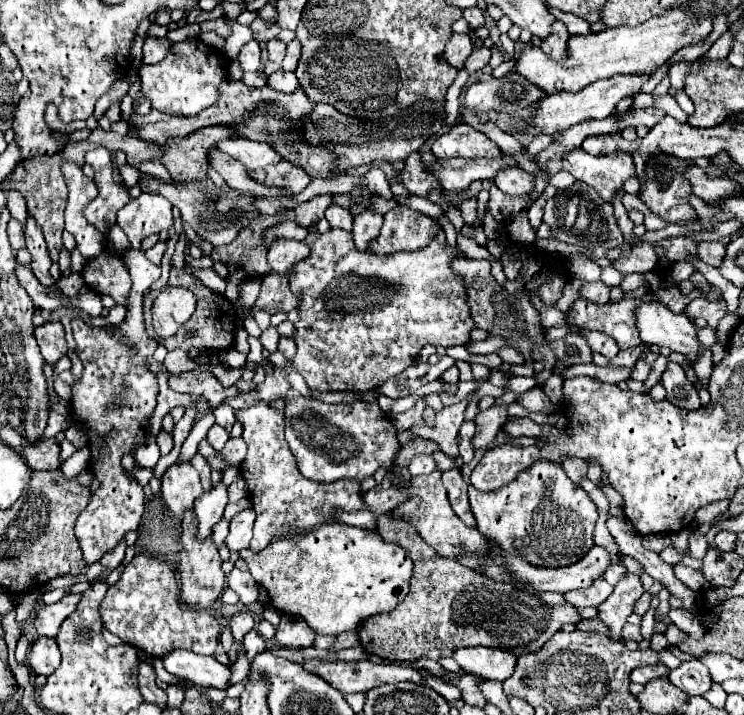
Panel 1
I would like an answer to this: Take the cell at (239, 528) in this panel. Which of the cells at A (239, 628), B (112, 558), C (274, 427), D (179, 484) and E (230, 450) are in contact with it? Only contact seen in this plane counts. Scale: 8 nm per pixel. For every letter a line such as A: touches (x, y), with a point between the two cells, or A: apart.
A: apart
B: apart
C: touches (252, 526)
D: apart
E: apart

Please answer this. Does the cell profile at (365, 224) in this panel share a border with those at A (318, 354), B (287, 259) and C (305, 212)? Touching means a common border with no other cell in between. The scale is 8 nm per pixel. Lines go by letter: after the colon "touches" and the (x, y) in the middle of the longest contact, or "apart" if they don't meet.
A: touches (355, 245)
B: apart
C: apart

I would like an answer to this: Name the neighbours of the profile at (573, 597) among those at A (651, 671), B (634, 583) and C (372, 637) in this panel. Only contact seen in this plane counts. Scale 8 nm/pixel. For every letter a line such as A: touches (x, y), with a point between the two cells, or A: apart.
A: apart
B: touches (606, 598)
C: touches (571, 605)

